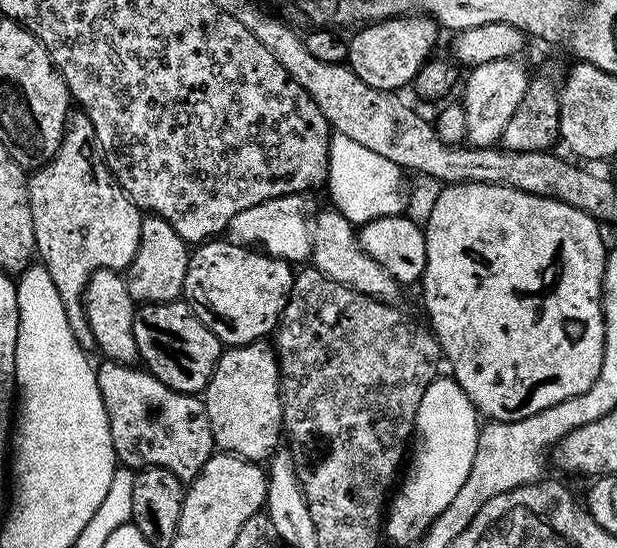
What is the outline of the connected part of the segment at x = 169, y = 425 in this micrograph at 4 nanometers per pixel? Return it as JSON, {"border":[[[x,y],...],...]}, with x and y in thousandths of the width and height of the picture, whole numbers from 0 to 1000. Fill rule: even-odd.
{"border":[[[173,655],[162,662],[154,672],[157,703],[173,748],[180,807],[191,841],[211,858],[258,850],[277,858],[295,880],[319,870],[348,825],[331,728],[319,719],[277,712],[243,679],[214,664]]]}

